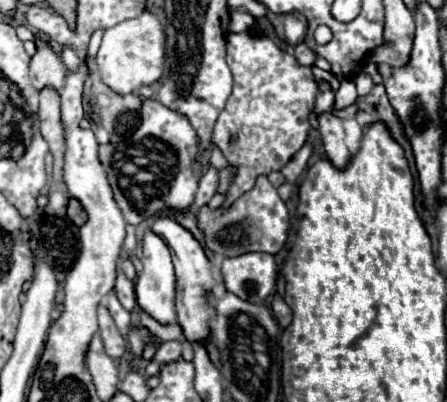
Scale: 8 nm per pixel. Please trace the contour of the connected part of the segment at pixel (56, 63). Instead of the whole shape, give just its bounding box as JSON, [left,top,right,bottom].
[31,40,65,90]

